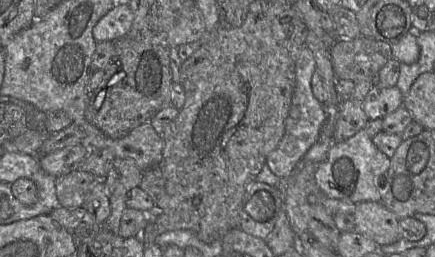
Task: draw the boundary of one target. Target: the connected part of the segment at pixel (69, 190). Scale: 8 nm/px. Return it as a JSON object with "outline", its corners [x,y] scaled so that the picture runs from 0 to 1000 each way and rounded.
{"outline":[[[189,661],[129,689],[129,755],[138,805],[186,805],[221,700],[214,677]]]}

